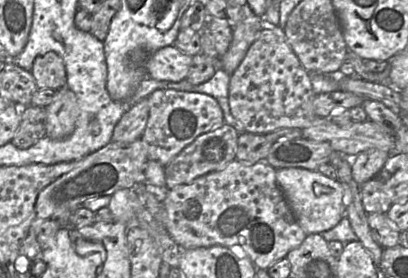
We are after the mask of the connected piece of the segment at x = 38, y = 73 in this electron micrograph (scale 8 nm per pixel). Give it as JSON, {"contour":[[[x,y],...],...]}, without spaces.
{"contour":[[[53,50],[36,56],[31,73],[39,89],[61,89],[67,84],[65,63]]]}

